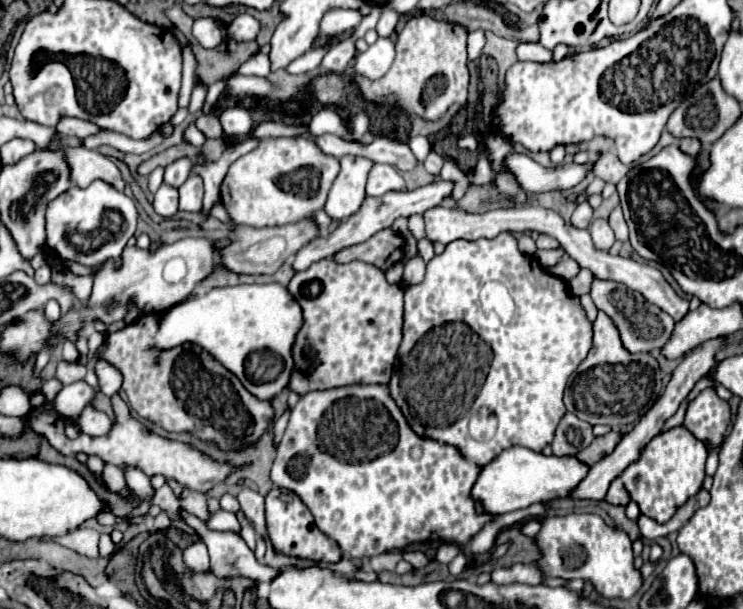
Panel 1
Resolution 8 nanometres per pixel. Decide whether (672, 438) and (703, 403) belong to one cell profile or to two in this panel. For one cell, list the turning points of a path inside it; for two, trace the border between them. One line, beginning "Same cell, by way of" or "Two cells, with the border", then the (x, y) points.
Two cells, with the border (682, 426), (708, 447), (705, 465), (707, 476)

